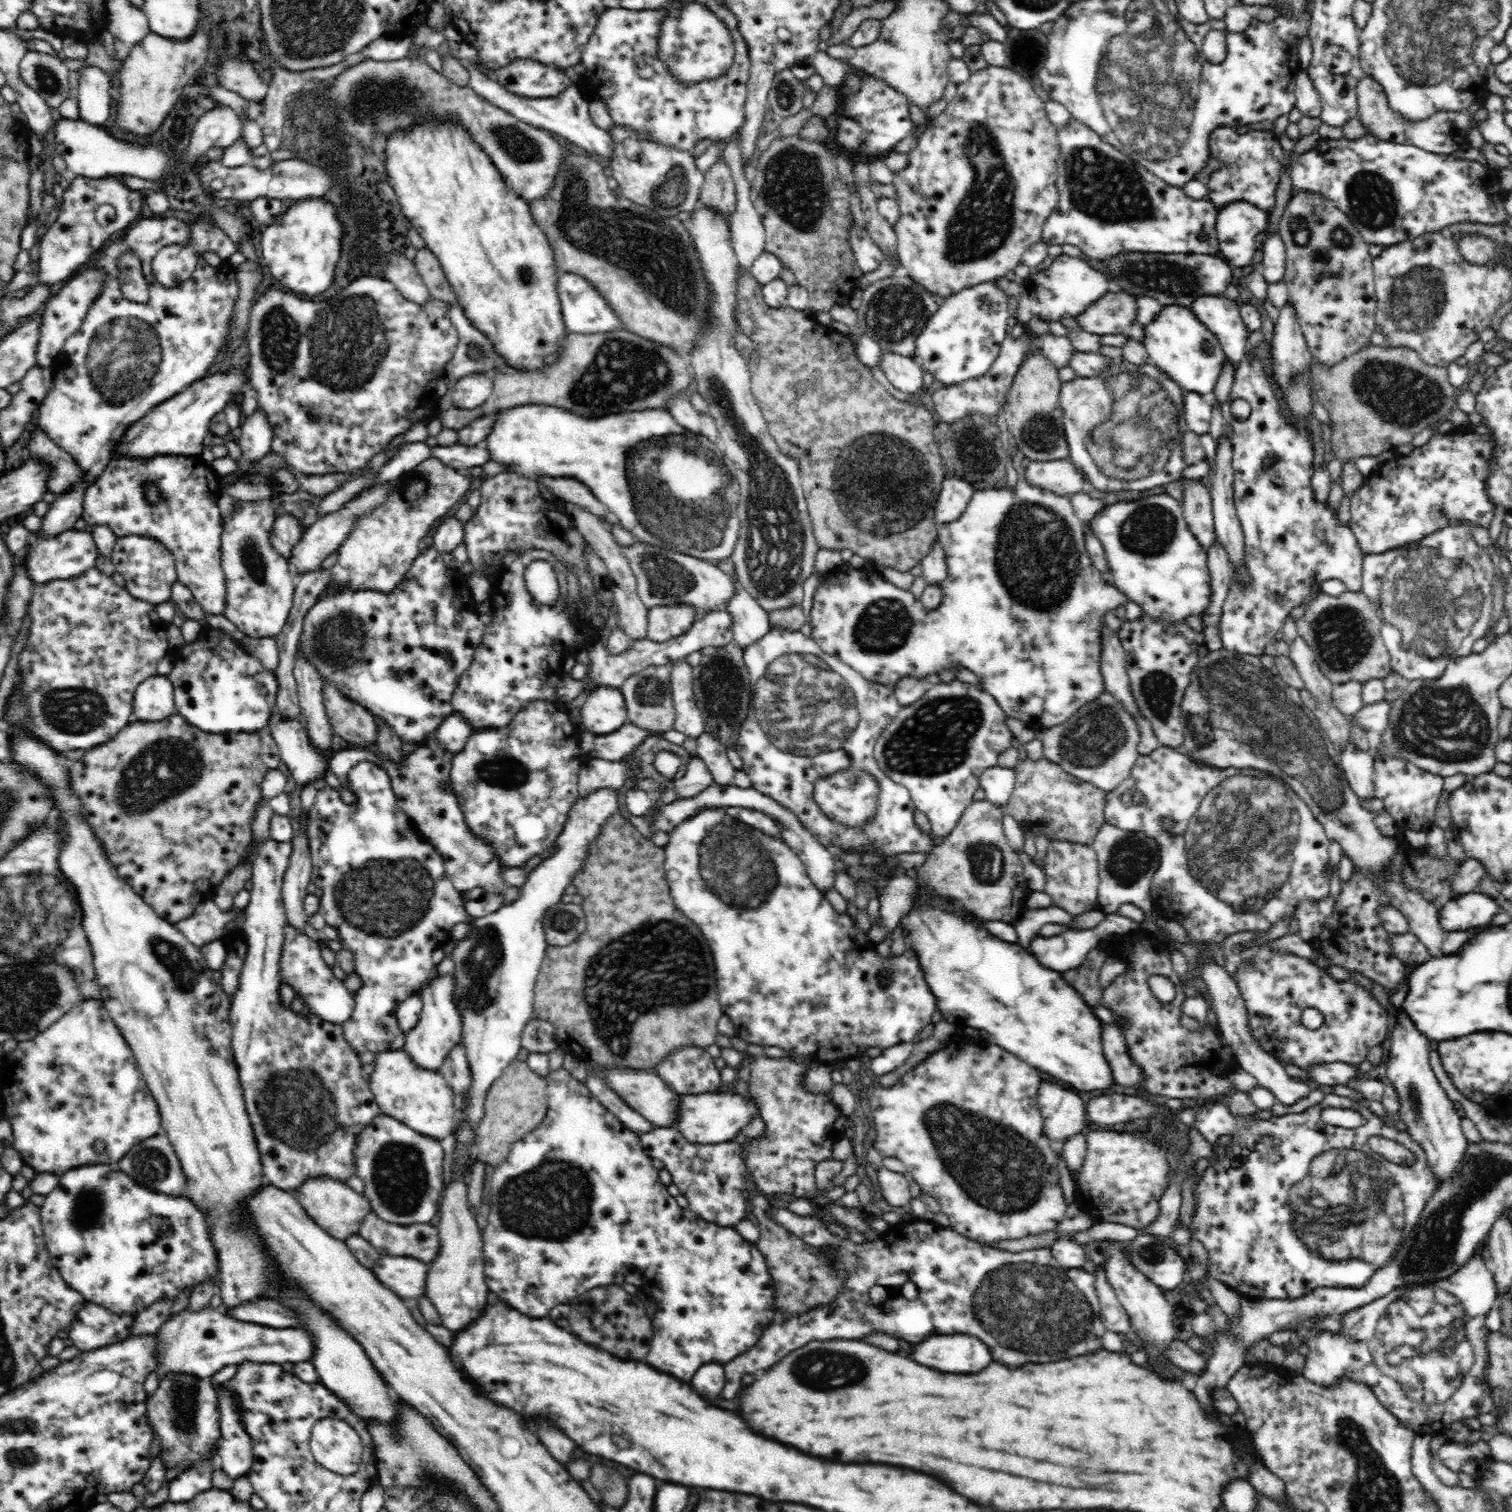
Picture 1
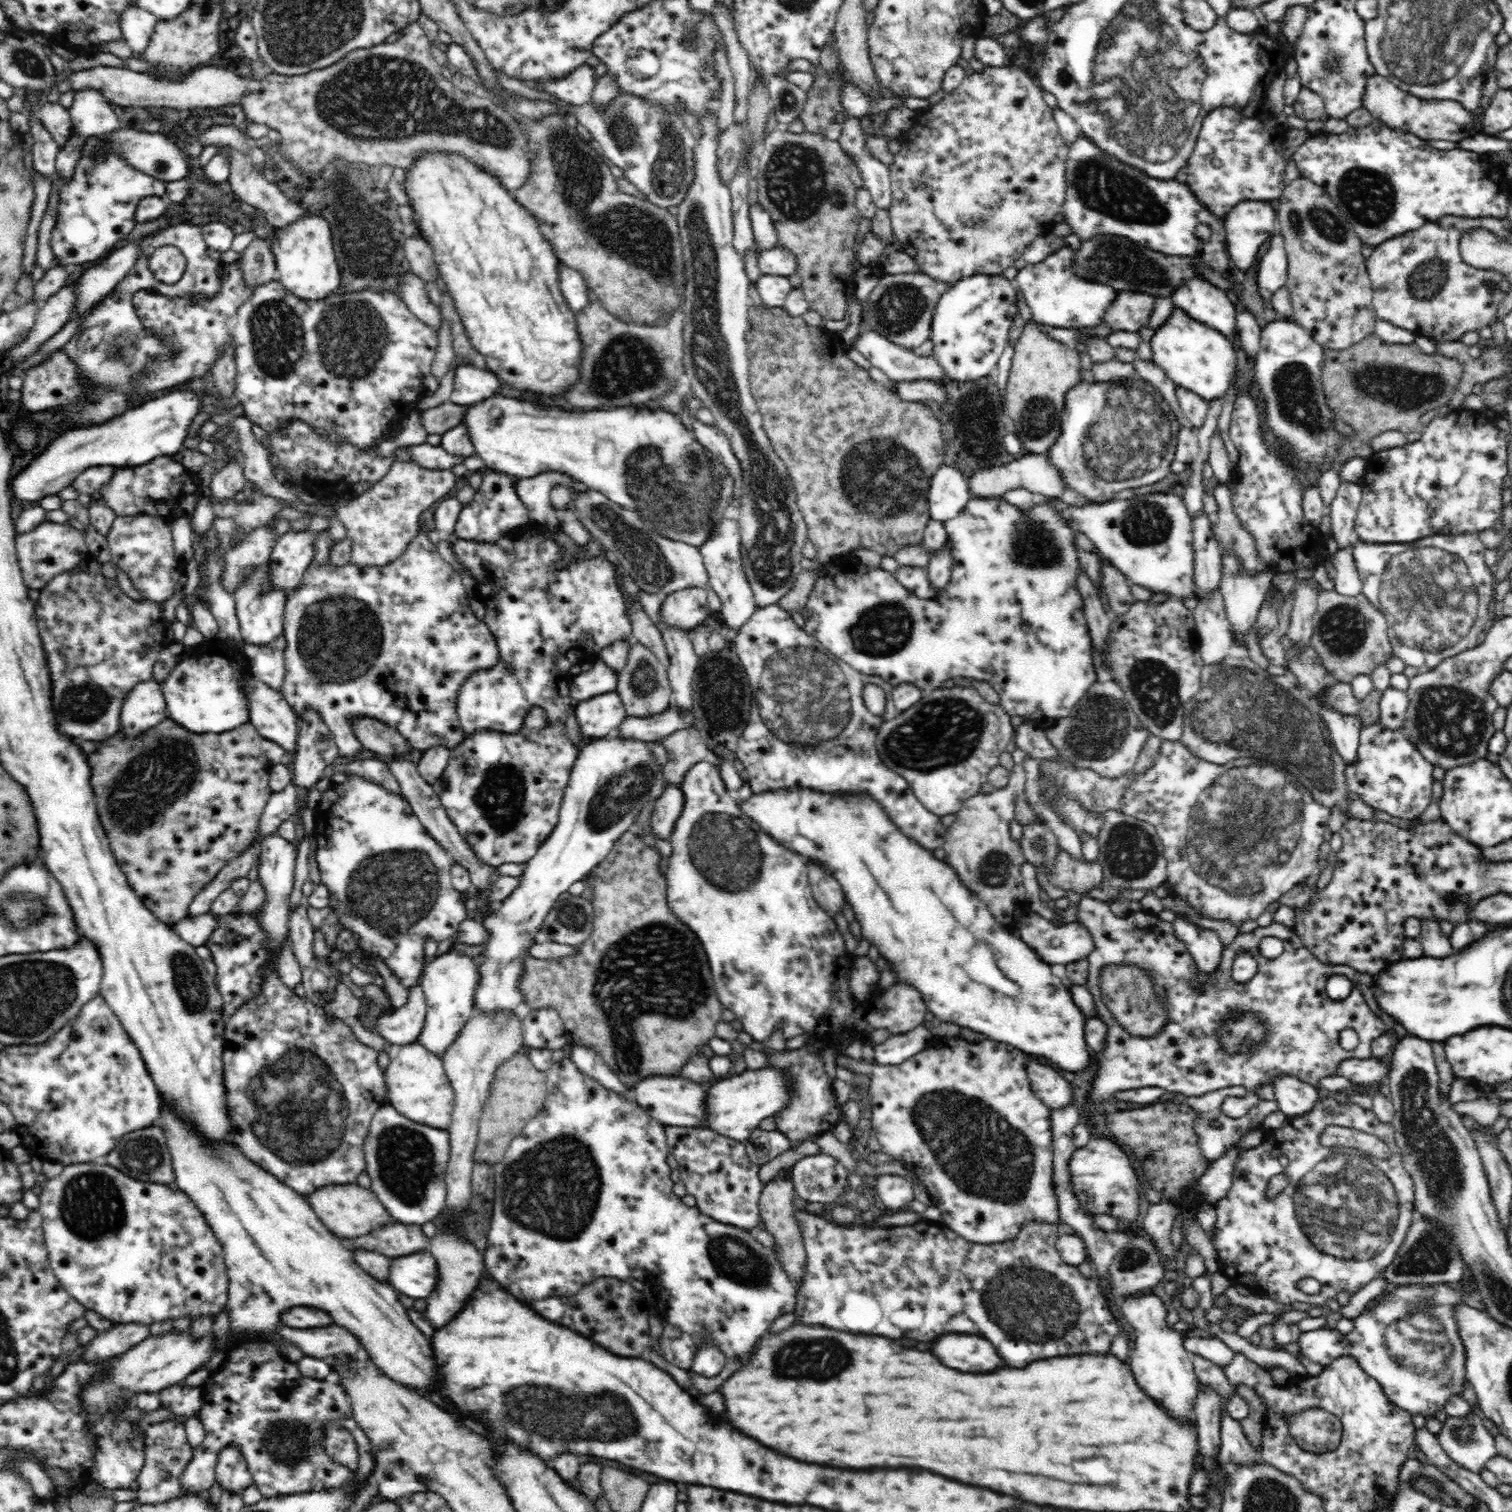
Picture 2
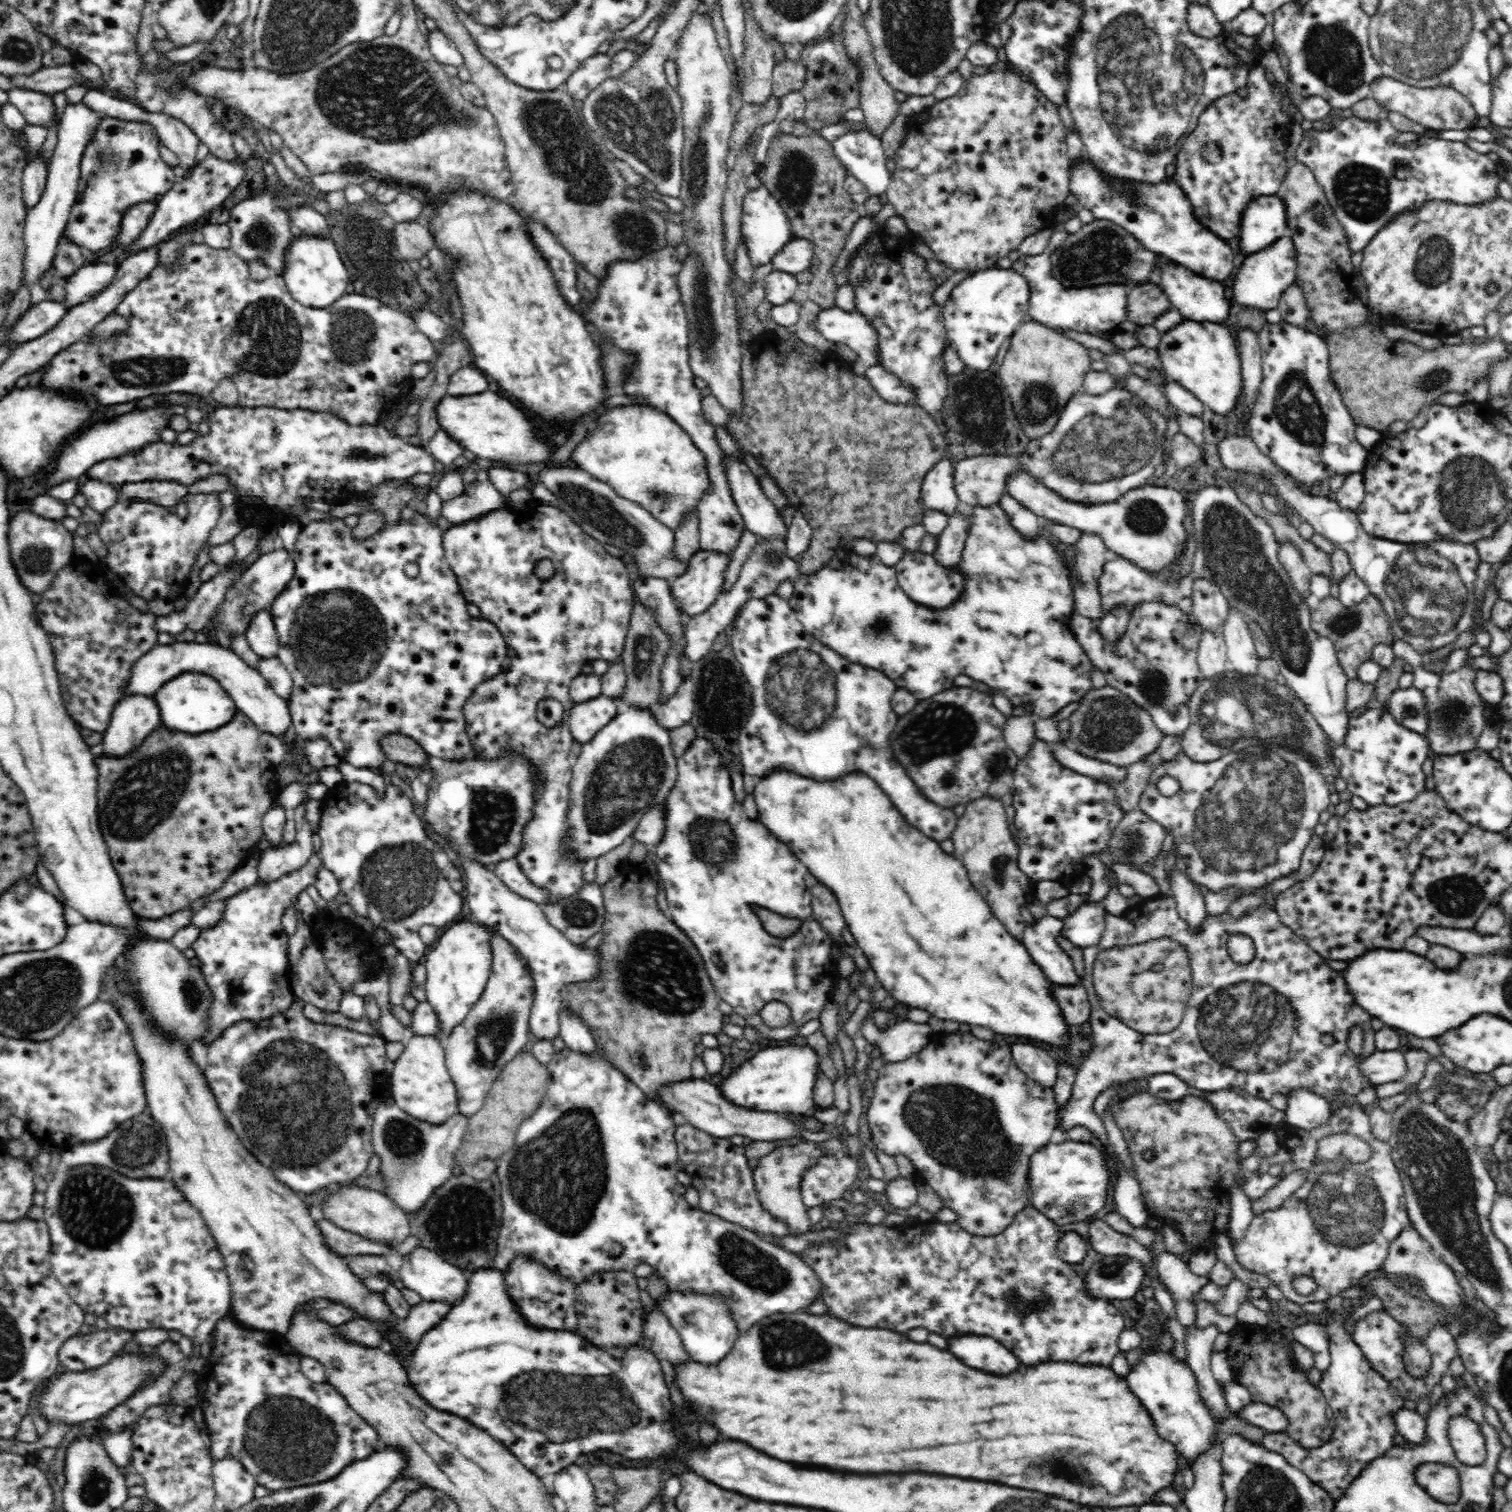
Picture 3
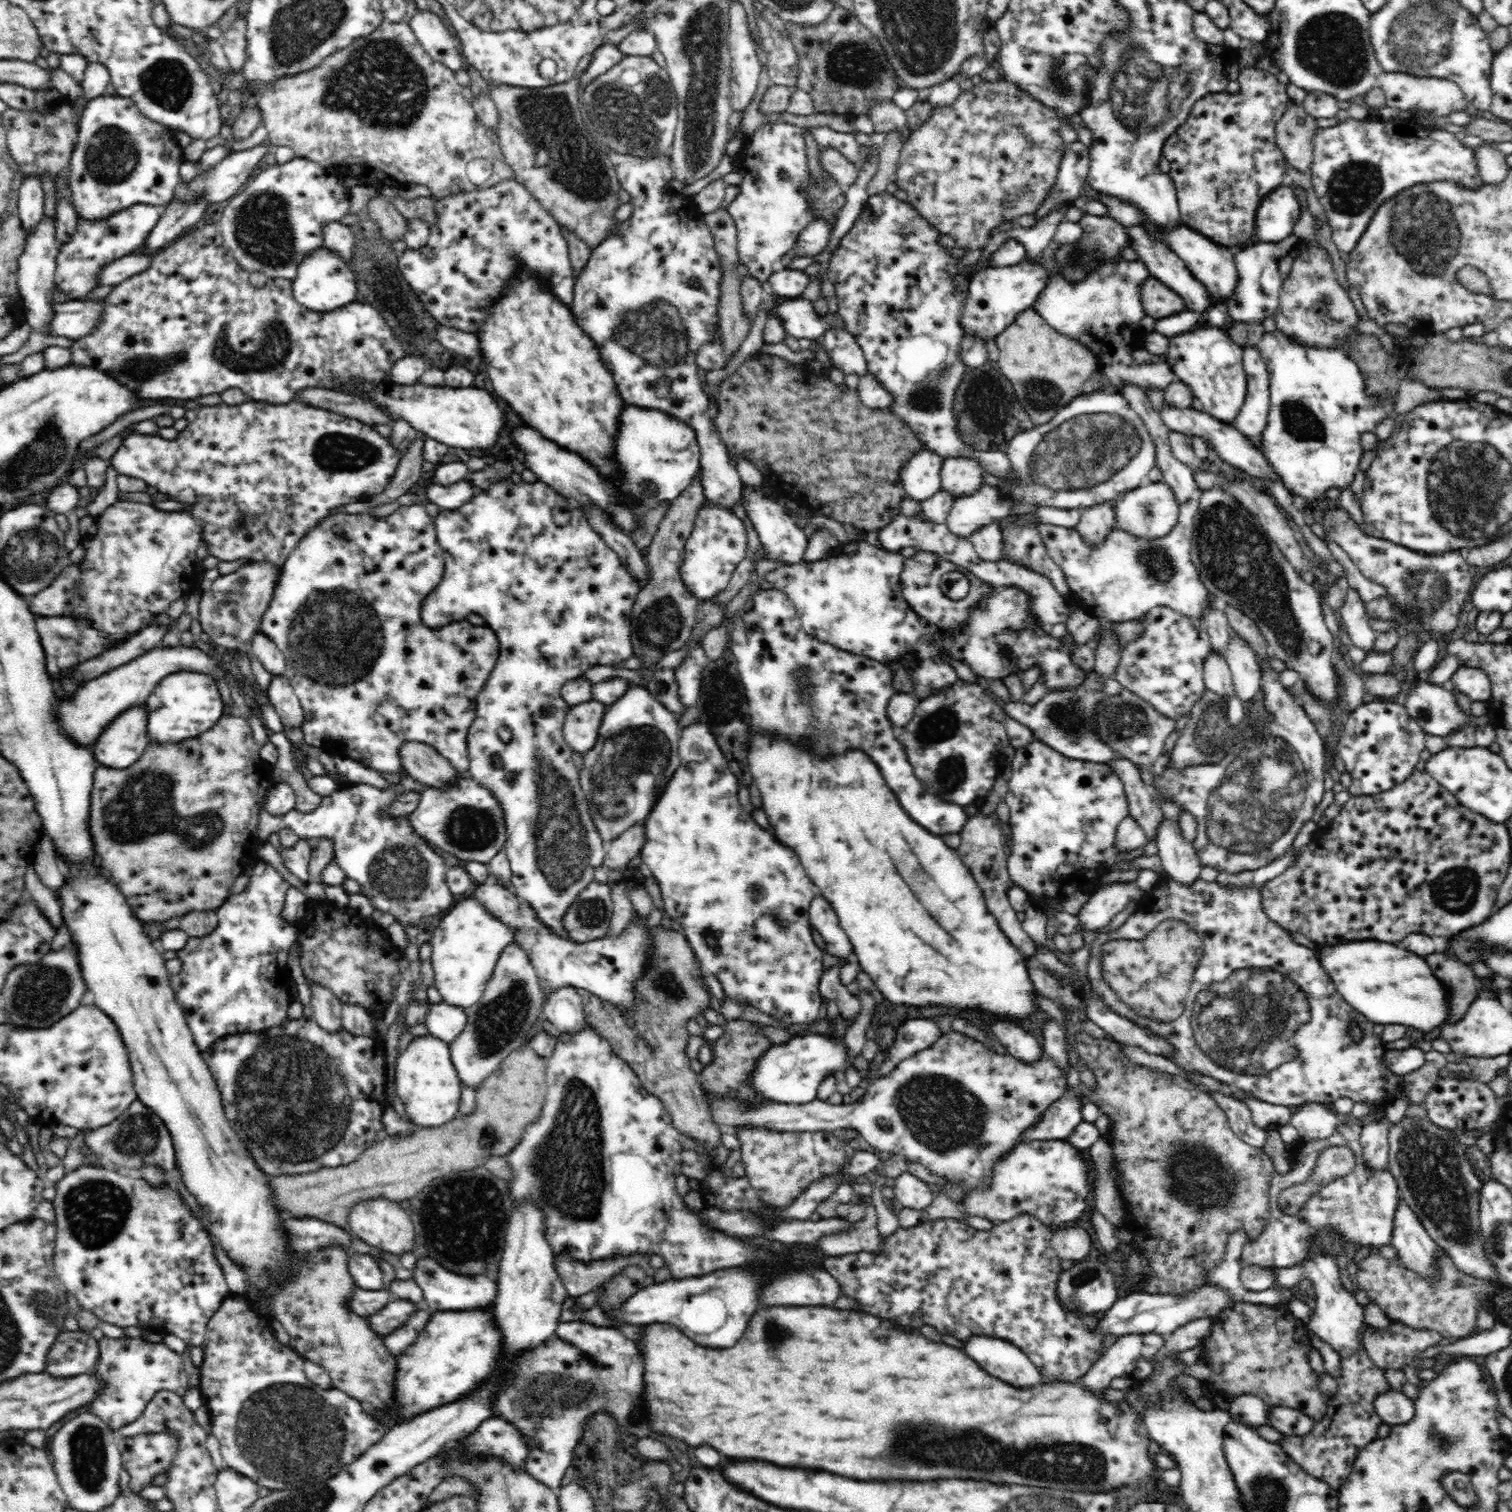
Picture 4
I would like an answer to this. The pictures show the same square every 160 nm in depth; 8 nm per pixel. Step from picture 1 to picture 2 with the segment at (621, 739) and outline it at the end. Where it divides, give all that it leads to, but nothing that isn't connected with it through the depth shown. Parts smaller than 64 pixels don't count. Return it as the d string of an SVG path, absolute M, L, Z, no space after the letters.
M668 704L664 712L654 714L654 716L642 718L626 716L615 730L615 734L627 735L644 741L661 740L677 730L692 727L693 722L692 712L685 712L679 706Z

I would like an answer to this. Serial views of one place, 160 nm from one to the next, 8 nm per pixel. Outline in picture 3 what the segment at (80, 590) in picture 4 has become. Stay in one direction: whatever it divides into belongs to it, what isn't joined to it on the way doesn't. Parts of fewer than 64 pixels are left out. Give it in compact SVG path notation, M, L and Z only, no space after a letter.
M188 493L185 498L188 515L186 520L180 520L178 515L168 514L164 516L162 510L156 512L157 504L144 502L142 500L120 499L112 508L108 508L102 513L100 528L98 533L107 548L106 564L108 564L108 574L114 578L120 578L128 588L134 590L136 596L146 598L146 601L154 600L174 600L185 595L190 586L190 569L196 564L196 554L202 550L207 543L208 537L218 519L222 509L220 509L220 498L218 493Z

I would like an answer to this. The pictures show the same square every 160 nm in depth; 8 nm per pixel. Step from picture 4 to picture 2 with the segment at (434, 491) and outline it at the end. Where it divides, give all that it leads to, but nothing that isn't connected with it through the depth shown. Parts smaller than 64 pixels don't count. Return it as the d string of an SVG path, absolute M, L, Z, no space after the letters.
M484 471L482 484L475 491L472 501L466 502L457 514L454 530L456 536L476 541L496 541L506 529L520 528L528 520L528 507L516 493L516 477L499 473L498 471Z

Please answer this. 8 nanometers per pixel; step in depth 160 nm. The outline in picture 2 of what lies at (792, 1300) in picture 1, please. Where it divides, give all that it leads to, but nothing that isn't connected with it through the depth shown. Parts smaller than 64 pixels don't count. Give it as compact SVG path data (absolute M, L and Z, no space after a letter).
M779 1170L776 1180L763 1186L759 1200L759 1211L762 1222L761 1226L772 1236L775 1236L774 1249L782 1261L783 1268L802 1287L802 1280L805 1276L806 1249L803 1245L802 1225L798 1223L798 1217L796 1217L796 1212L794 1212L794 1204L792 1204L792 1198L794 1198L794 1182L790 1180L792 1175L790 1170Z

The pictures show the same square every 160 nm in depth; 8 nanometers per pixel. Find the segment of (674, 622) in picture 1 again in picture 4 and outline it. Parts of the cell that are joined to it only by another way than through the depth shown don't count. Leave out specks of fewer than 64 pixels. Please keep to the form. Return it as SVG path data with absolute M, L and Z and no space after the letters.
M704 504L704 508L695 513L692 529L685 541L683 563L679 570L682 582L698 601L712 599L726 590L732 573L746 557L744 522L722 508Z

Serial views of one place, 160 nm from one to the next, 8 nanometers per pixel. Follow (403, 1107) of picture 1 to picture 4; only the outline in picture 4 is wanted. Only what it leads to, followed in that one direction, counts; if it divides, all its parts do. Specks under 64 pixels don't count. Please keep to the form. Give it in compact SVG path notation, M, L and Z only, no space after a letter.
M430 1034L416 1037L396 1059L395 1089L406 1114L418 1127L438 1127L458 1112L463 1084L452 1064L449 1043Z

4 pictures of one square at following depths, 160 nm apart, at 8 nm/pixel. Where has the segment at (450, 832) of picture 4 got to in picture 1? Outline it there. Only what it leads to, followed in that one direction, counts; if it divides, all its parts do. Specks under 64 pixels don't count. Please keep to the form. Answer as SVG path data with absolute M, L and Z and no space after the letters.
M531 700L526 707L516 714L514 720L508 723L506 727L498 727L491 731L489 729L477 729L474 733L468 736L465 741L464 748L453 756L450 780L452 781L452 790L457 796L457 803L460 804L466 823L469 830L491 848L494 855L498 857L498 861L502 867L514 868L523 867L531 858L542 854L544 850L552 846L552 842L556 841L558 834L564 829L566 818L569 816L570 806L574 802L574 797L577 796L579 772L582 768L582 760L579 755L582 753L579 745L579 729L576 724L570 721L569 712L566 708L552 704L548 700Z

